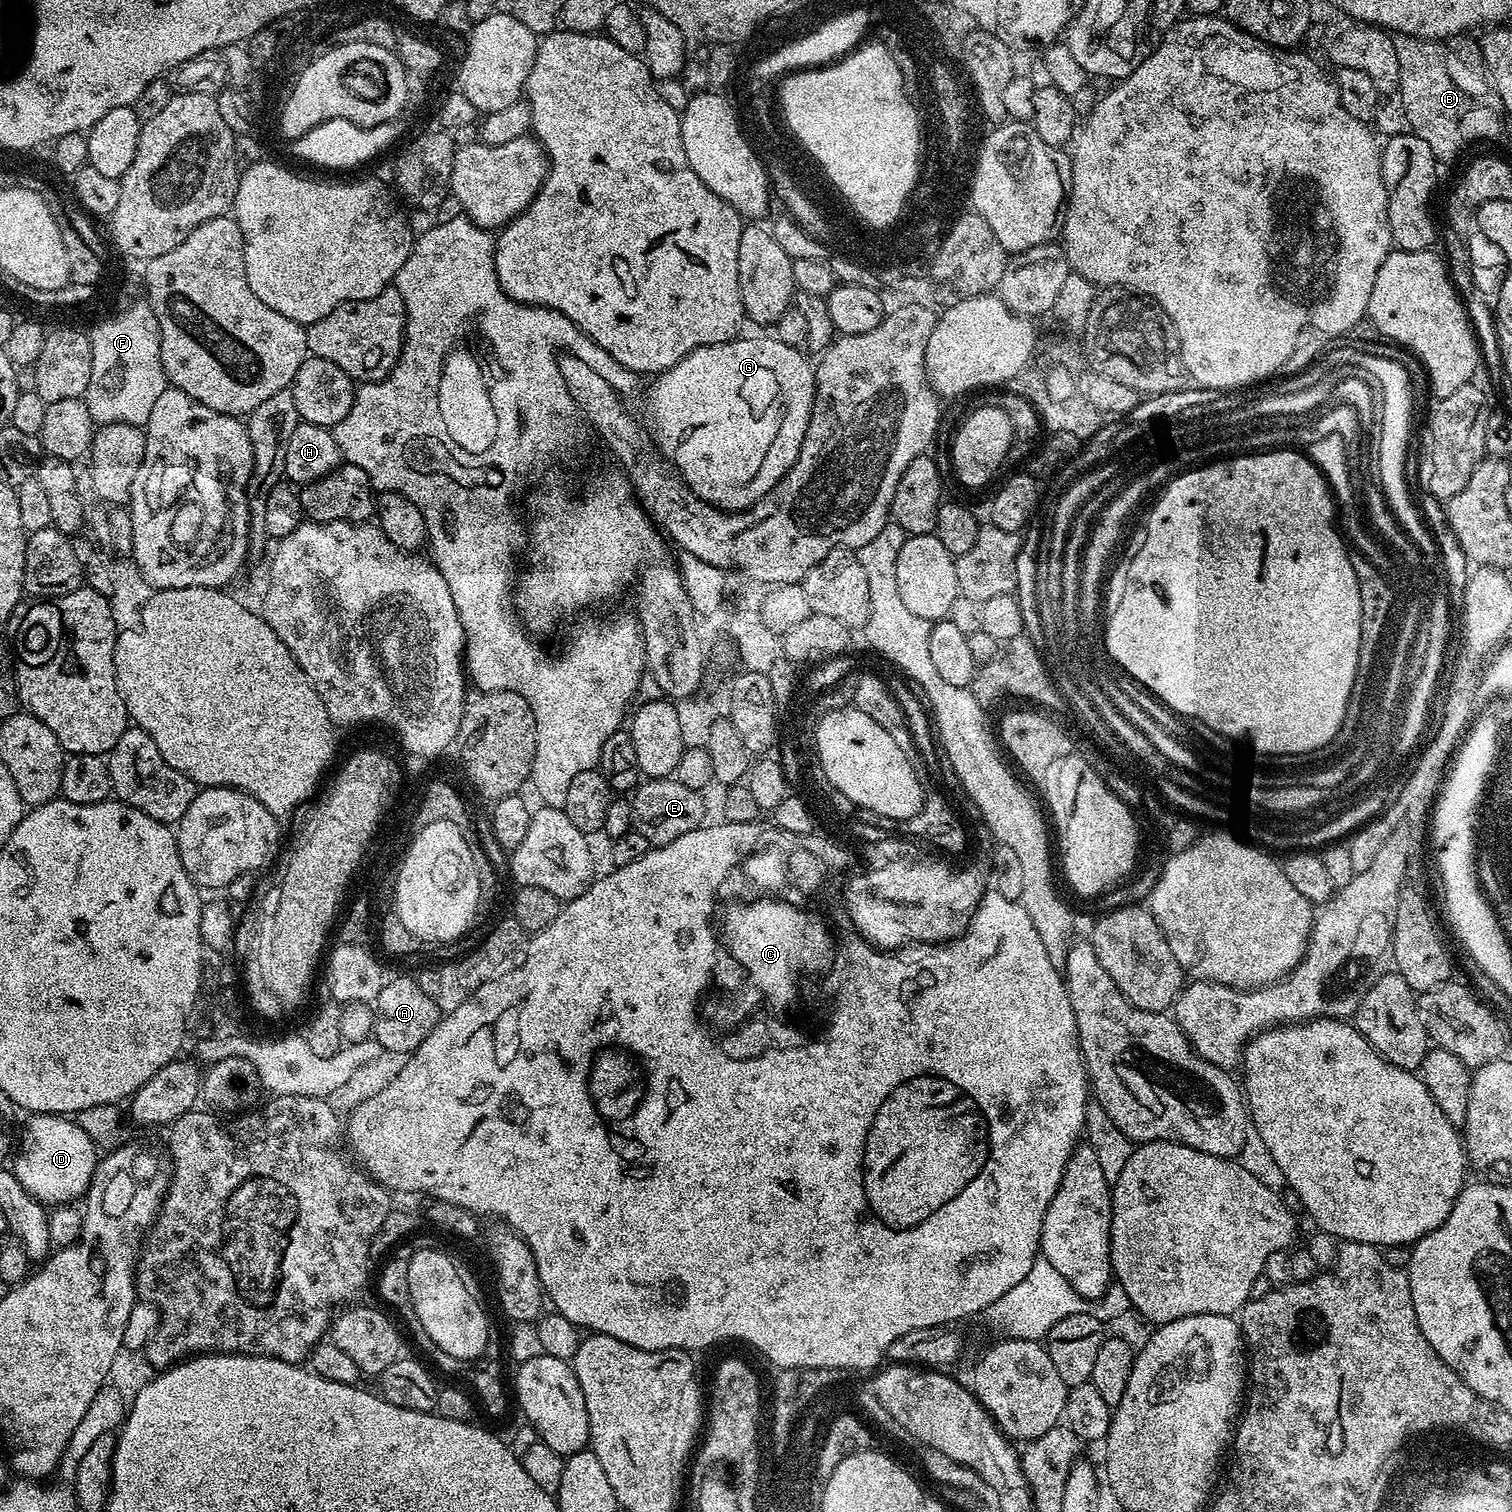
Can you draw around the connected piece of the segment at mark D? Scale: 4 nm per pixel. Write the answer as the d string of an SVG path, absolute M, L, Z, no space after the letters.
M39 1113L28 1118L22 1146L15 1153L12 1171L28 1193L45 1206L67 1205L87 1193L98 1163L98 1148L93 1140L69 1117Z

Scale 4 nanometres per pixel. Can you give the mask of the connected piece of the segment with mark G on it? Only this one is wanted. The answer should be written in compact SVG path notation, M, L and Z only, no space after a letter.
M772 334L752 336L749 340L744 339L737 338L728 344L711 344L686 354L686 358L682 358L682 362L659 373L653 379L656 381L648 388L648 420L652 423L650 435L655 440L656 447L660 449L661 456L672 462L680 477L688 483L690 490L694 490L694 494L698 498L702 498L707 504L725 510L753 508L788 473L790 466L794 466L800 453L802 438L806 438L806 426L810 426L810 414L816 397L814 364L813 361L810 362L803 356L803 351L800 348L786 346L786 342L777 340Z

